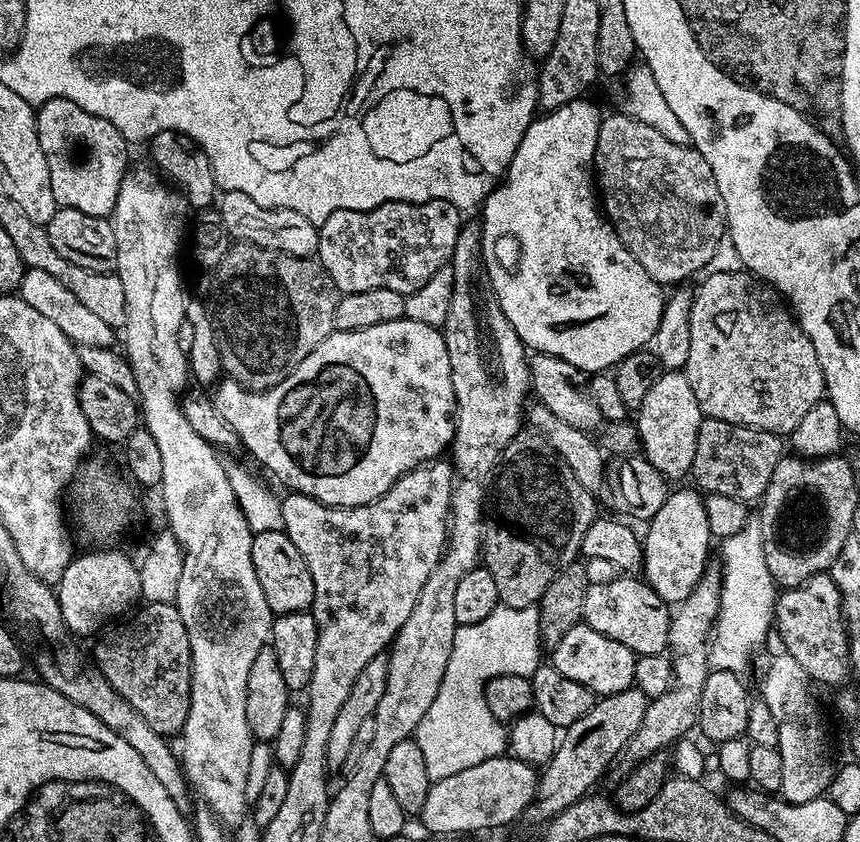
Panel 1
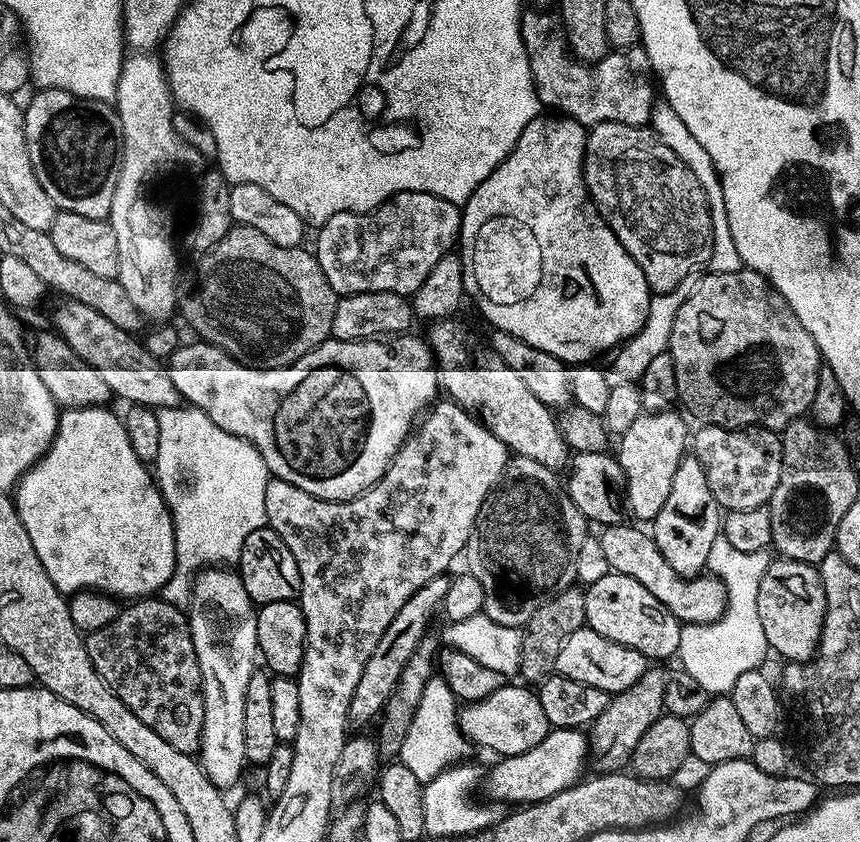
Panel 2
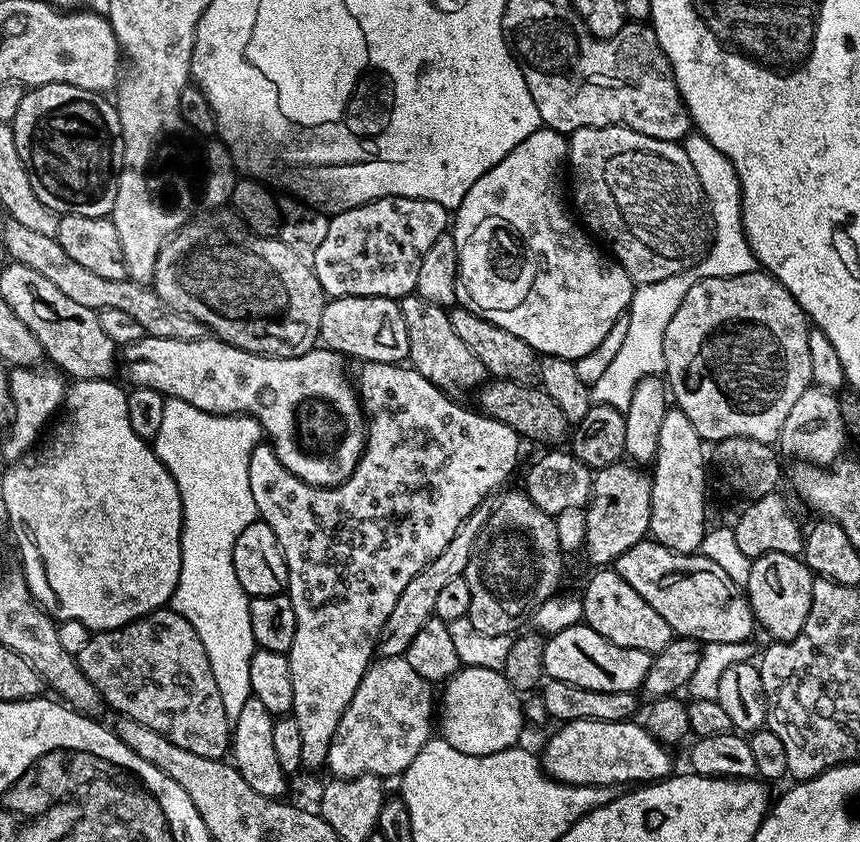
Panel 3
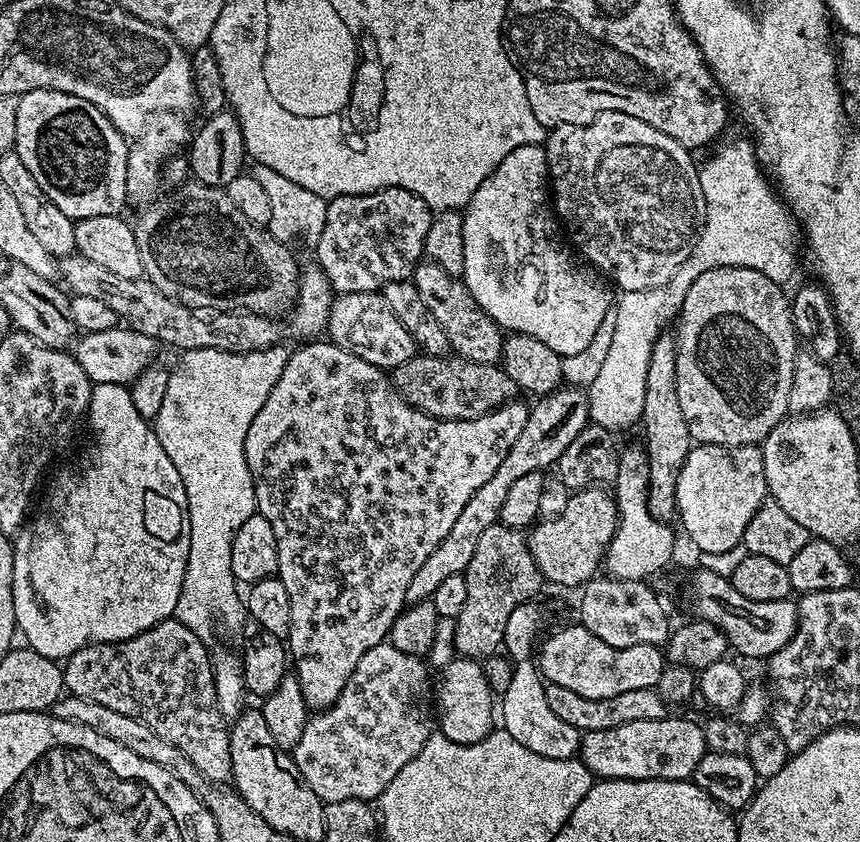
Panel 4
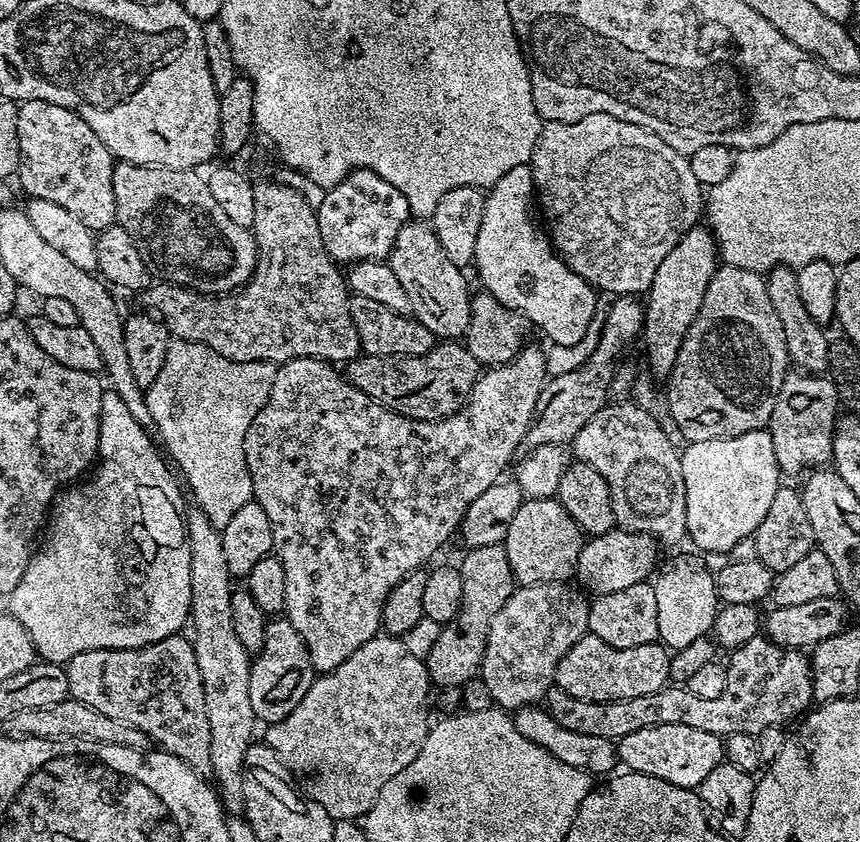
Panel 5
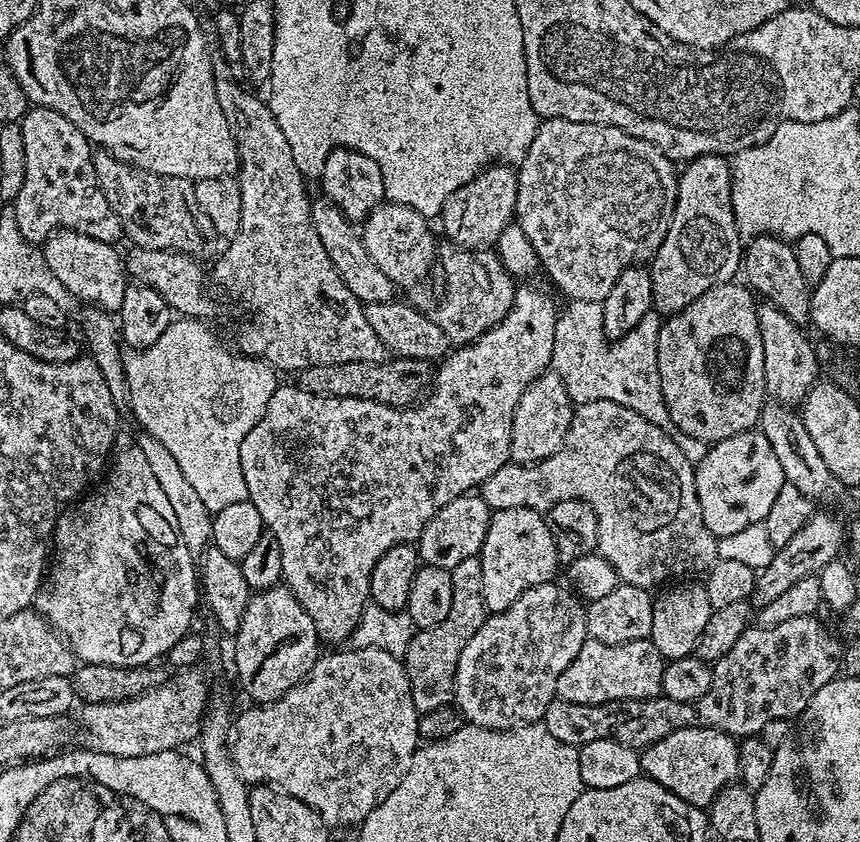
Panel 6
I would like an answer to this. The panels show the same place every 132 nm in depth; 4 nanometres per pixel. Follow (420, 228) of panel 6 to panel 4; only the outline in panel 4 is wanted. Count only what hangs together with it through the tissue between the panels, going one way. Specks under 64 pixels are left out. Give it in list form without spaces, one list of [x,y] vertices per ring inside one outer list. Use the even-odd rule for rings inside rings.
[[[421,262],[416,265],[416,271],[412,273],[412,285],[422,294],[422,302],[438,318],[438,326],[446,330],[449,349],[455,355],[461,356],[464,360],[473,360],[483,364],[500,364],[500,355],[504,349],[505,333],[500,325],[496,324],[474,302],[470,290],[459,276],[446,274],[437,264]]]

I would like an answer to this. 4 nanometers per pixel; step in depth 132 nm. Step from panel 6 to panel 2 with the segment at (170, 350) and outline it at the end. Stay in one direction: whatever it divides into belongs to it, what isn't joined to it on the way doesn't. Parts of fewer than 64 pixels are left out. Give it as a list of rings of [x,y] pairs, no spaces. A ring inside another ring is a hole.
[[[191,406],[177,408],[157,408],[159,427],[158,458],[154,465],[154,479],[160,486],[160,493],[172,511],[174,526],[174,554],[176,565],[174,574],[164,584],[162,599],[175,608],[183,609],[192,596],[192,584],[196,575],[213,566],[232,566],[242,554],[242,542],[254,530],[265,527],[266,486],[270,473],[262,454],[248,440],[238,438],[222,426],[214,426],[202,410]]]

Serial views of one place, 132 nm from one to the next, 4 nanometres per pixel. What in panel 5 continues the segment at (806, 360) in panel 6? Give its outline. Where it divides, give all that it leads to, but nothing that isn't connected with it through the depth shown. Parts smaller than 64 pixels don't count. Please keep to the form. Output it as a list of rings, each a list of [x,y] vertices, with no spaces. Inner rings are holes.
[[[799,370],[792,373],[784,377],[780,393],[776,395],[774,402],[774,414],[770,414],[766,429],[774,442],[776,464],[784,474],[800,471],[803,473],[804,464],[824,466],[831,461],[832,439],[838,423],[836,408],[841,407],[832,379]]]

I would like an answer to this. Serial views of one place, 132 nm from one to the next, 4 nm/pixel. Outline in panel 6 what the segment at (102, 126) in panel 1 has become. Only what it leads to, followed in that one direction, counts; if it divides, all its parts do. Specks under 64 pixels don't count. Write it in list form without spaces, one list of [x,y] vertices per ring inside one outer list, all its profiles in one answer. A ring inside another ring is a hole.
[[[39,106],[29,107],[28,112],[19,121],[22,130],[22,142],[26,145],[26,182],[22,182],[22,190],[18,190],[18,198],[14,202],[14,215],[18,222],[18,230],[22,230],[22,238],[26,238],[32,244],[40,246],[44,241],[57,230],[71,230],[73,232],[81,232],[90,238],[98,238],[98,242],[106,242],[115,245],[116,239],[121,239],[122,229],[120,227],[120,219],[118,214],[114,214],[114,210],[110,206],[110,202],[106,202],[106,194],[102,194],[102,190],[98,186],[98,178],[94,174],[94,162],[92,161],[93,145],[82,134],[82,130],[78,130],[78,126],[74,126],[74,122],[70,122],[62,114],[58,114],[49,108],[41,108]]]

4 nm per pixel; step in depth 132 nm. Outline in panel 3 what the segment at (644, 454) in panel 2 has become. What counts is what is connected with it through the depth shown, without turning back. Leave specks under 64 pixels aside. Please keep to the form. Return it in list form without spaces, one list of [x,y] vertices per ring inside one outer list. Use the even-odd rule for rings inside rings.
[[[617,462],[599,469],[592,480],[591,499],[586,505],[586,538],[583,551],[596,566],[608,566],[630,546],[649,535],[652,477],[643,467],[631,462]]]

